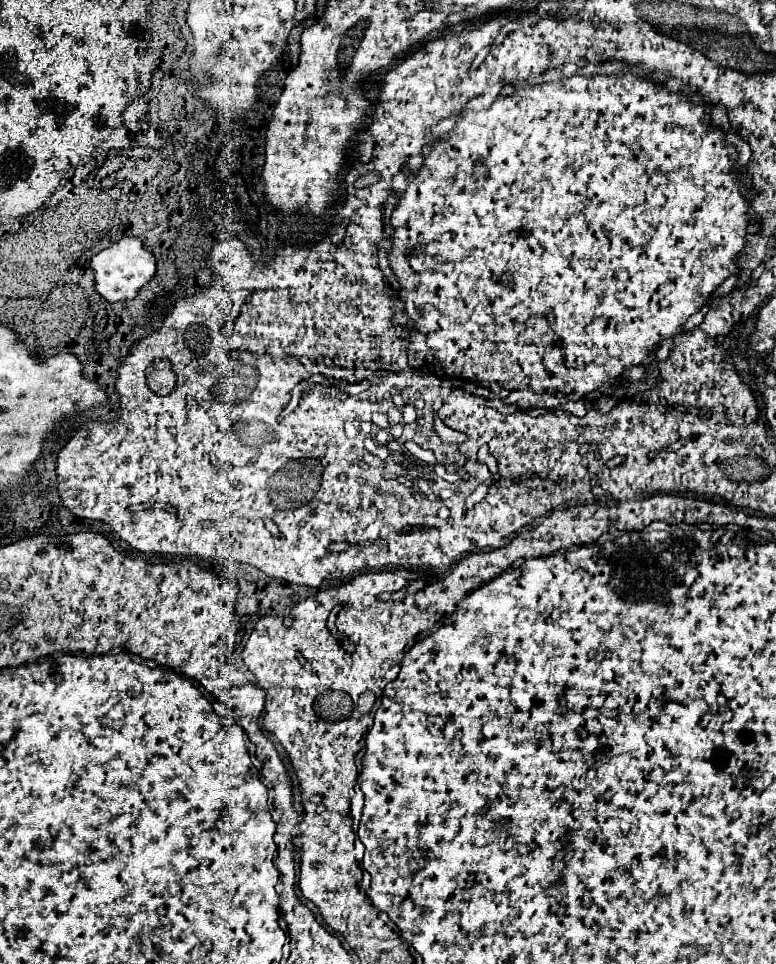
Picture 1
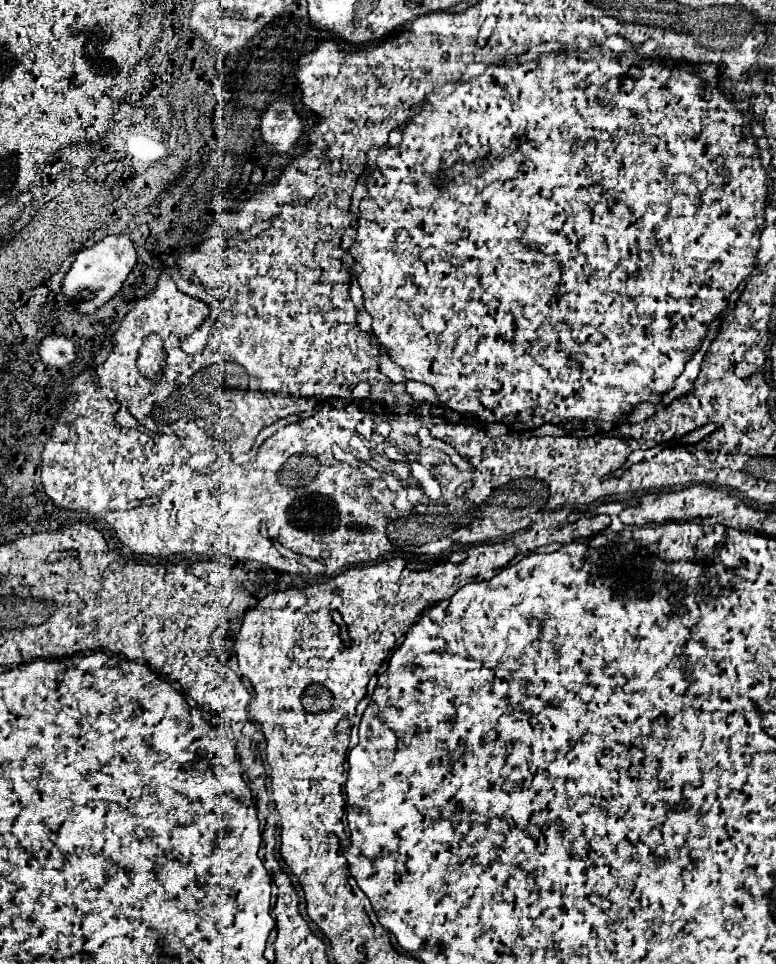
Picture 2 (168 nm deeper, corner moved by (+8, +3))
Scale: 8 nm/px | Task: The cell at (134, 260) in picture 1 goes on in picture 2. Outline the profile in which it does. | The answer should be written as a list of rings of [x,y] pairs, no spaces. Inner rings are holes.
[[[107,236],[101,242],[97,242],[91,248],[83,248],[75,262],[71,264],[69,272],[63,278],[63,286],[61,286],[61,294],[65,294],[67,298],[75,298],[79,294],[83,294],[85,290],[91,290],[91,300],[83,302],[83,306],[77,308],[85,308],[87,314],[97,312],[103,304],[107,304],[123,286],[125,278],[129,276],[129,272],[133,270],[133,266],[137,264],[137,252],[131,244],[131,240],[127,236]]]

